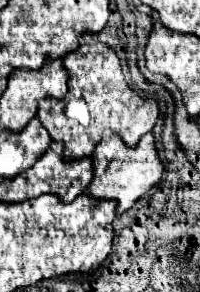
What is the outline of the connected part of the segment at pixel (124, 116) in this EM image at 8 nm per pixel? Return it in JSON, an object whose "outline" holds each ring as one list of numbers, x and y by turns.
{"outline":[[92,37,90,41,84,41,78,51,64,57,64,67,70,75,70,95,66,95,64,99,42,101,38,105,38,119,48,129,54,141,64,143,68,159,92,155,106,129,116,131,132,147,144,133,152,131,160,115,158,101,142,99,134,89,126,85,120,71,120,59,114,49]]}

